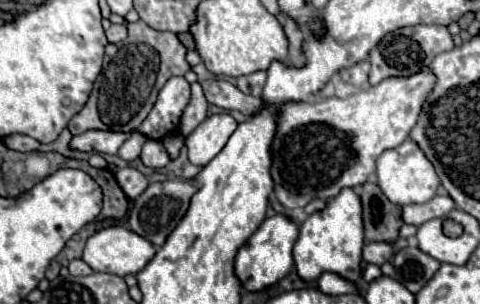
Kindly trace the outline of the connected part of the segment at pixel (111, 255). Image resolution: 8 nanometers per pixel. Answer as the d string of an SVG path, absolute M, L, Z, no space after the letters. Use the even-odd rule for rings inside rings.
M117 224L117 226L109 226L103 228L99 232L95 232L83 250L83 260L95 270L95 272L109 272L109 274L117 274L117 276L125 276L125 274L137 274L141 268L145 268L145 264L155 256L155 246L145 240L143 236L135 234L133 230Z

